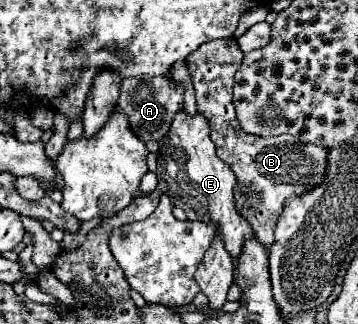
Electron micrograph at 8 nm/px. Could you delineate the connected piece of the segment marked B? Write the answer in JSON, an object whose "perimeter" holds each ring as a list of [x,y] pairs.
{"perimeter":[[[227,38],[203,44],[199,50],[195,50],[195,54],[187,58],[187,66],[195,86],[199,112],[205,114],[211,126],[211,140],[217,146],[217,156],[225,164],[229,164],[229,168],[237,176],[237,210],[243,218],[247,218],[259,240],[269,248],[273,242],[275,218],[279,218],[279,210],[285,198],[305,194],[307,190],[315,188],[319,180],[323,180],[323,170],[327,166],[327,150],[315,144],[299,142],[297,138],[291,138],[287,134],[261,138],[247,134],[239,128],[233,110],[233,76],[241,66],[241,58],[243,52],[239,50],[237,40]]]}

